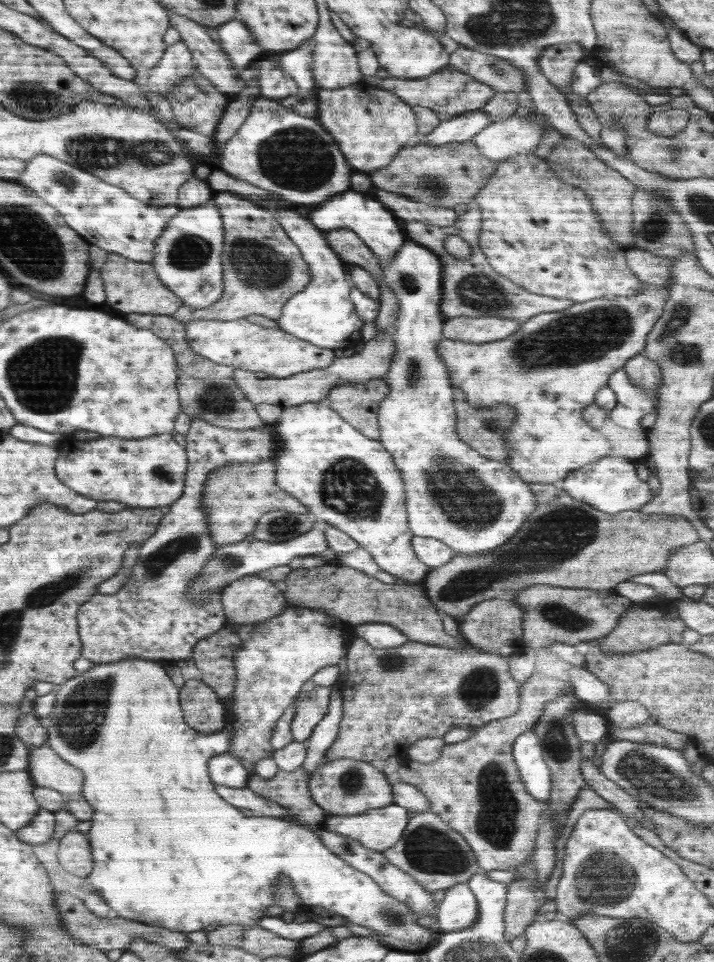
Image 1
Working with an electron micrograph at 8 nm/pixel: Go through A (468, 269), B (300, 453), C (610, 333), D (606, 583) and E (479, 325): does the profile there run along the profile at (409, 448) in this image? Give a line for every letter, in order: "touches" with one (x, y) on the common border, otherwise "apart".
A: touches (441, 269)
B: touches (403, 484)
C: touches (444, 363)
D: touches (504, 542)
E: touches (442, 328)

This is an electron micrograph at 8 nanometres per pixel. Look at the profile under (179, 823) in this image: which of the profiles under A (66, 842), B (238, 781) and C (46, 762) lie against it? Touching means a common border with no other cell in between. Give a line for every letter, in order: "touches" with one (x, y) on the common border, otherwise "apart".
A: touches (92, 853)
B: touches (207, 765)
C: touches (69, 765)

